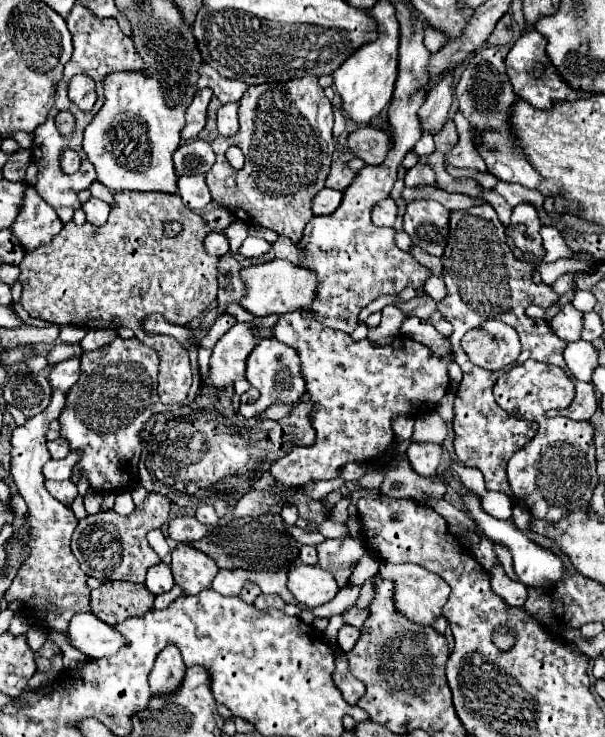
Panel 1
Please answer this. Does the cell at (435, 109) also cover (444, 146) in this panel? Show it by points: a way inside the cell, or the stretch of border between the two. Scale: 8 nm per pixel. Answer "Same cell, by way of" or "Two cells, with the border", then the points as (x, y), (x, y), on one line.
Two cells, with the border (433, 135), (436, 135), (440, 131), (442, 131), (443, 126), (445, 126), (446, 121), (448, 121)

